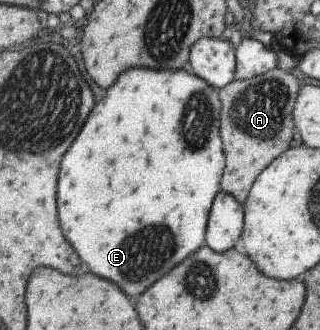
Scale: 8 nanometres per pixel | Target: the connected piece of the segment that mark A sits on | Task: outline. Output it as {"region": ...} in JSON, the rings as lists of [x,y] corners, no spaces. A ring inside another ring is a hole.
{"region":[[[273,68],[261,75],[244,79],[243,81],[233,80],[227,86],[219,90],[221,109],[221,139],[224,141],[225,167],[224,175],[221,178],[221,189],[236,197],[241,204],[251,189],[251,185],[257,175],[261,173],[283,151],[289,148],[291,137],[293,137],[293,105],[297,99],[299,83],[293,73],[287,70]]]}

